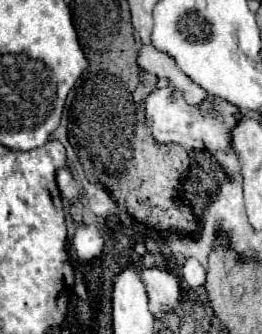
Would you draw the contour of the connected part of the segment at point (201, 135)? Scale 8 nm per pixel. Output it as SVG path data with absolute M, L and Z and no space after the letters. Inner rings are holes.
M171 87L155 89L145 99L145 117L151 121L149 129L159 143L175 143L187 147L187 149L213 149L213 151L227 151L231 141L231 129L237 121L239 109L227 101L221 101L219 97L213 97L211 113L201 115L199 107L193 107L185 103L179 91Z

